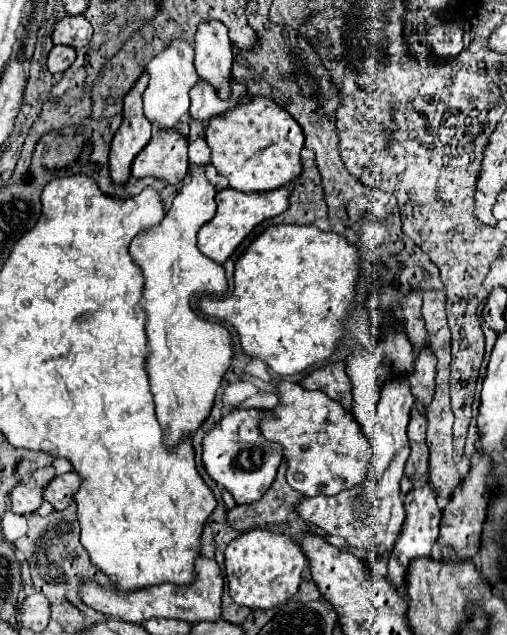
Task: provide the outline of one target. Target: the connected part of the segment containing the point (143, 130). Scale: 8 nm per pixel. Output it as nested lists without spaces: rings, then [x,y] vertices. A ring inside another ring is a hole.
[[[143,72],[135,88],[125,96],[123,126],[119,128],[111,144],[109,174],[113,184],[117,186],[129,184],[133,160],[149,144],[149,138],[151,138],[151,124],[143,116],[143,92],[147,88],[147,80],[149,78]]]

